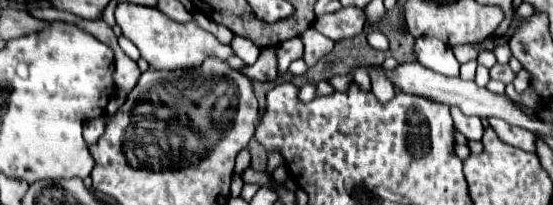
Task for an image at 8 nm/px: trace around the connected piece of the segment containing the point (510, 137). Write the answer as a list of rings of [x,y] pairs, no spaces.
[[[489,117],[487,123],[493,127],[493,131],[497,131],[497,137],[505,143],[511,143],[513,147],[519,147],[519,149],[525,149],[525,151],[535,151],[535,145],[533,145],[533,133],[529,133],[527,129],[519,129],[519,127],[513,127],[501,119],[493,119]]]

